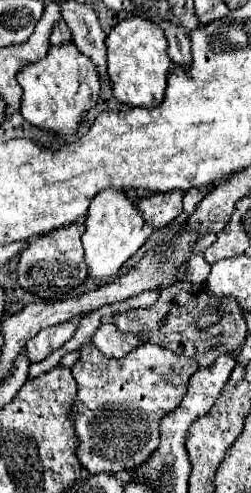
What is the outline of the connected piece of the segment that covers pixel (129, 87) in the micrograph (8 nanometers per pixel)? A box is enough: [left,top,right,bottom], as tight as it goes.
[105,17,171,107]

